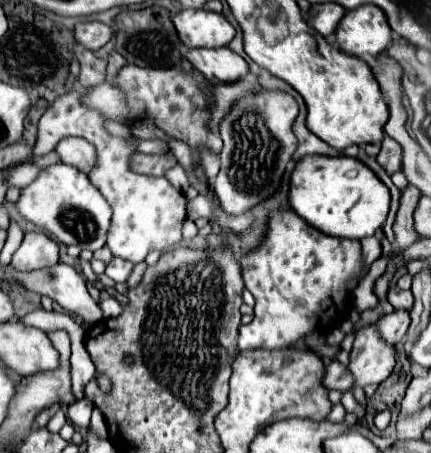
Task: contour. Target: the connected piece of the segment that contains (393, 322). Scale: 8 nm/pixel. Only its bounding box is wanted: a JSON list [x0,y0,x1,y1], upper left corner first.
[375,310,411,346]

